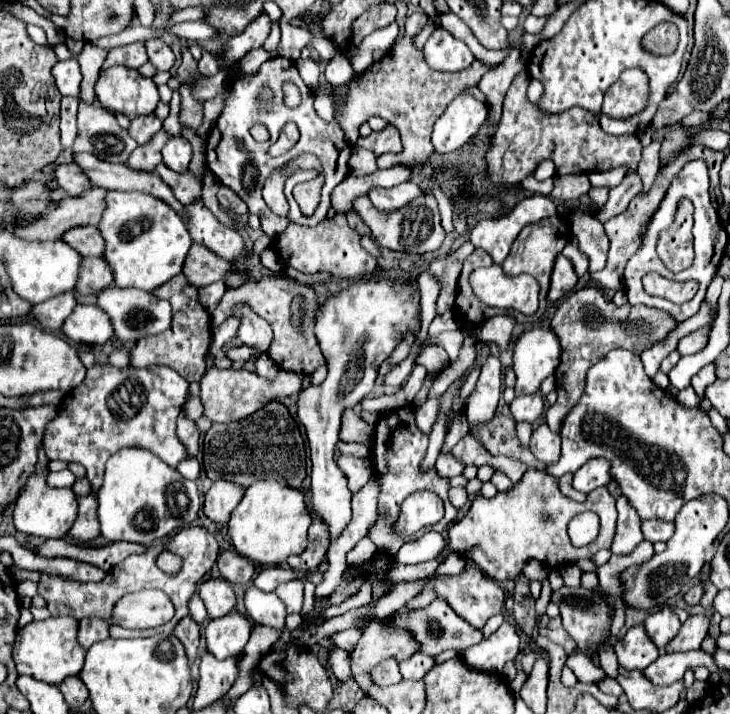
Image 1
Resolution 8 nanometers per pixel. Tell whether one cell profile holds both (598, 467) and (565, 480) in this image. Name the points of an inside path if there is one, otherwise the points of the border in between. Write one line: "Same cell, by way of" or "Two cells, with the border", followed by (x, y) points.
Two cells, with the border (574, 474), (574, 489), (576, 491), (587, 494)

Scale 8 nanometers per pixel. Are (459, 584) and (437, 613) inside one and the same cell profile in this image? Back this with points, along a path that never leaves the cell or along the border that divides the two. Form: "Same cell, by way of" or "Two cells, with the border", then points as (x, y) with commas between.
Two cells, with the border (405, 608), (407, 610), (424, 608), (440, 596), (446, 599), (453, 612), (456, 612), (462, 619), (468, 621), (473, 628), (482, 630)

